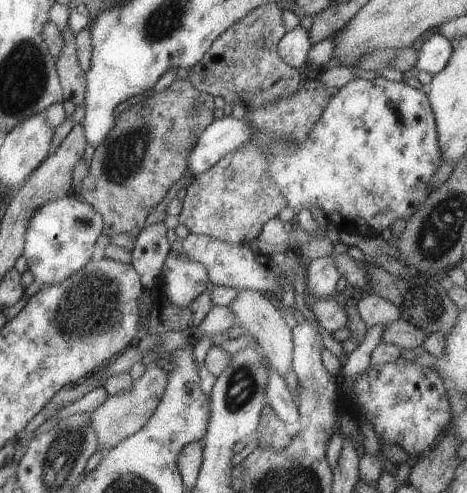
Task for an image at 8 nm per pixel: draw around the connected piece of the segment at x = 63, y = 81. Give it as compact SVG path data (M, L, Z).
M68 25L60 33L63 38L63 48L55 60L55 66L61 90L64 100L69 100L74 106L80 106L84 104L86 95L86 76L76 56L76 34L71 32Z

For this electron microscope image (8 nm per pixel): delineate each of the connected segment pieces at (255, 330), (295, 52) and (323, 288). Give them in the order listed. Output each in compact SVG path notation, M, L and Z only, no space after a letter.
M239 289L237 296L227 304L227 308L235 316L236 323L241 323L241 326L247 329L248 335L267 358L267 364L279 376L285 376L289 370L292 370L292 329L285 324L280 307L272 297L259 291Z
M298 25L292 30L285 31L283 38L277 43L276 51L287 66L298 69L307 65L307 54L311 45L308 31Z
M331 256L310 260L304 272L307 304L309 299L319 300L336 294L335 284L340 277L341 274L337 272Z

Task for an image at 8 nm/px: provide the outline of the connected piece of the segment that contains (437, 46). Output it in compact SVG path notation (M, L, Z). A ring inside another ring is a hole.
M435 32L427 38L427 41L423 42L417 54L417 70L432 75L437 74L440 70L443 70L451 56L451 41Z

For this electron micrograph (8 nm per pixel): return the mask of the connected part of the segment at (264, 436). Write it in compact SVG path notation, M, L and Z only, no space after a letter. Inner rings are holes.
M269 405L261 409L255 435L261 448L271 447L271 450L281 450L291 440L285 431L285 422L277 418Z

